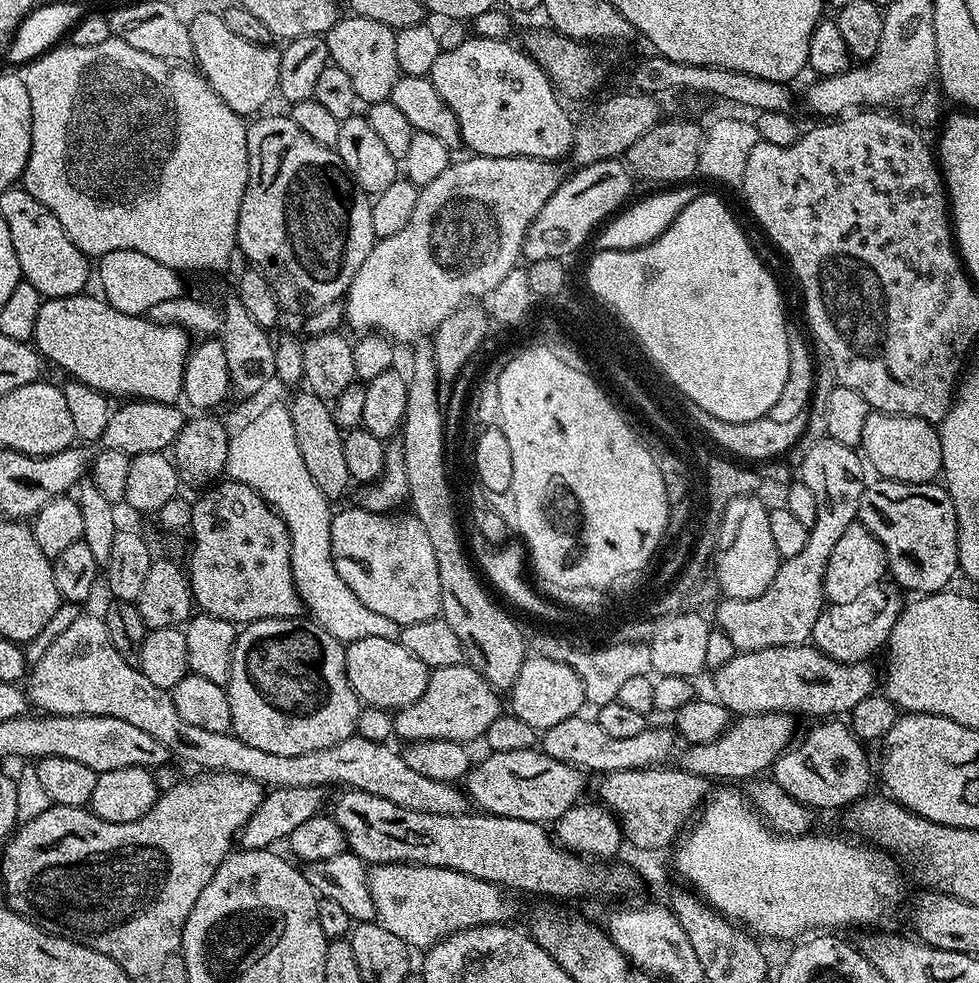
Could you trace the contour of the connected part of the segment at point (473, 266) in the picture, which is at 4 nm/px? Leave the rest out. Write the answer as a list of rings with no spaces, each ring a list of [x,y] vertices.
[[[472,154],[467,158],[469,160],[457,159],[449,164],[434,182],[421,188],[418,206],[414,206],[410,222],[406,222],[398,234],[390,234],[385,240],[377,239],[370,254],[366,254],[366,262],[358,266],[358,274],[354,274],[342,300],[344,316],[356,334],[379,334],[393,342],[419,341],[435,332],[457,308],[473,298],[487,297],[494,286],[521,263],[526,230],[559,186],[561,165],[529,156]]]

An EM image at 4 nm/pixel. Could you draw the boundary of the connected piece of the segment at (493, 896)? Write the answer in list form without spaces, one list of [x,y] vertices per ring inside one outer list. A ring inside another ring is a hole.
[[[378,864],[368,868],[368,885],[378,923],[398,934],[412,950],[427,950],[455,932],[509,919],[507,895],[497,885],[458,870],[425,864]]]

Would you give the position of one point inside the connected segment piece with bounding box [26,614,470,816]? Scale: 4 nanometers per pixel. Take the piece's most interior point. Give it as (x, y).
(81, 674)

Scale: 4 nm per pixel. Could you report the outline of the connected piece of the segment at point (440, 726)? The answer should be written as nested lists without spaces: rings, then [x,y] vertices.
[[[465,662],[458,666],[442,666],[429,671],[426,690],[422,690],[422,698],[418,698],[410,706],[399,709],[395,713],[396,730],[395,735],[401,736],[404,742],[414,740],[453,740],[459,744],[469,742],[468,740],[478,741],[485,735],[490,728],[490,724],[502,715],[500,708],[501,693],[493,688],[490,682],[478,669]]]

